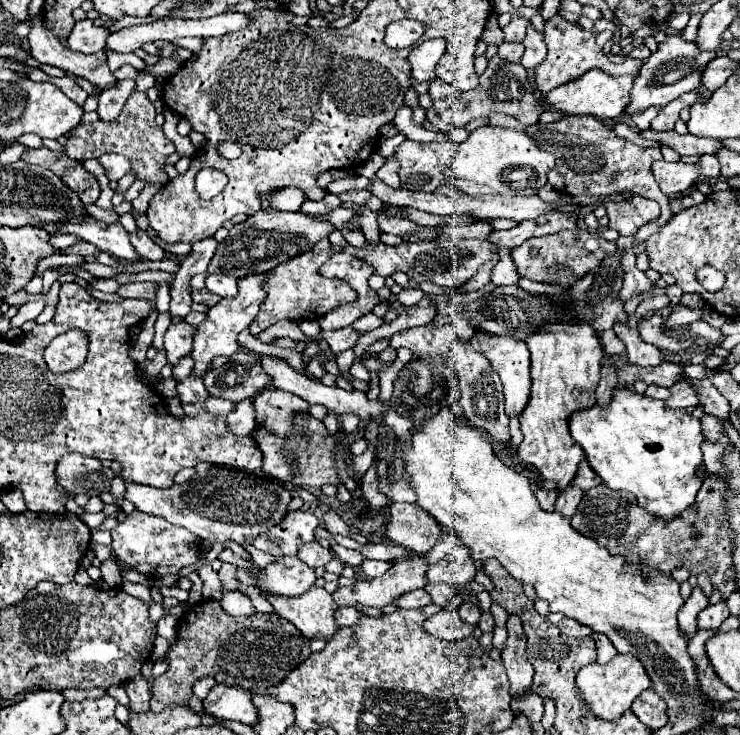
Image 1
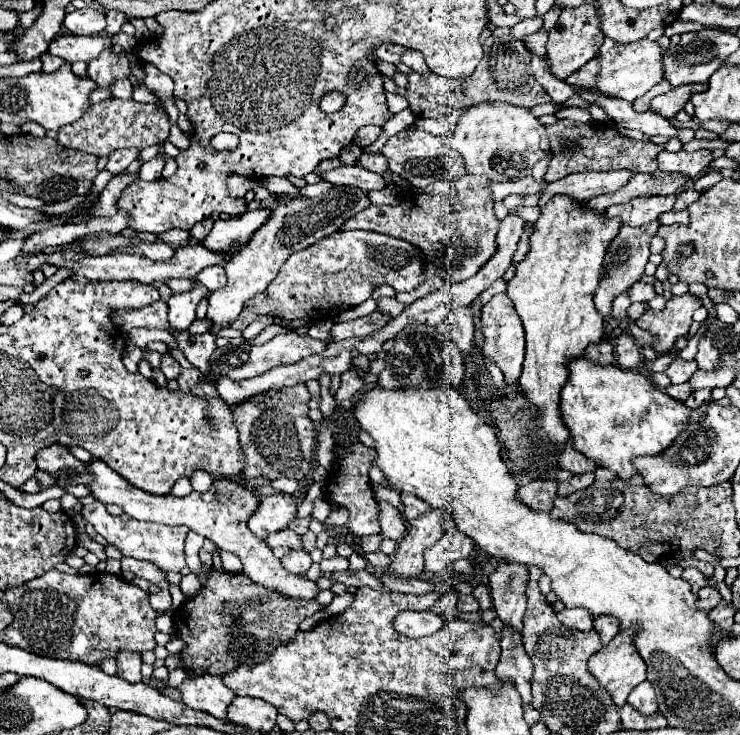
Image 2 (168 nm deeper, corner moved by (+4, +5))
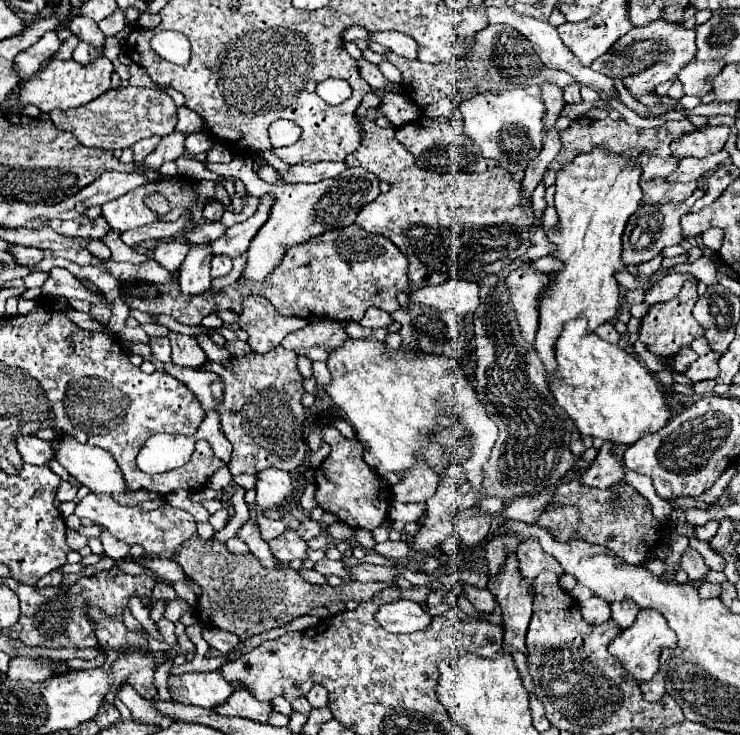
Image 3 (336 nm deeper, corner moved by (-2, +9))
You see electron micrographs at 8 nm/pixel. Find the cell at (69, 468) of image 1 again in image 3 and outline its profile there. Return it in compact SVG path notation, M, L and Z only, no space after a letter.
M18 437L18 451L22 453L24 463L32 465L46 465L54 459L54 445L34 437Z

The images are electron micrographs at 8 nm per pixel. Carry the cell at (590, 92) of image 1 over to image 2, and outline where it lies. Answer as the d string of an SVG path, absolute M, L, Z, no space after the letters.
M605 36L598 55L592 61L588 61L582 69L572 73L566 79L566 83L574 87L584 87L584 89L598 89L604 95L620 97L632 103L636 97L644 95L646 91L650 91L656 83L664 79L662 57L664 57L662 47L656 41L640 39L634 43L616 43Z

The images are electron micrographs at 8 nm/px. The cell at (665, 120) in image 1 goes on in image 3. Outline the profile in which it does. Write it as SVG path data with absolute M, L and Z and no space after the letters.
M688 63L680 73L678 79L684 85L684 95L694 95L694 97L704 97L710 93L710 83L708 79L718 75L722 65L702 65L702 63Z

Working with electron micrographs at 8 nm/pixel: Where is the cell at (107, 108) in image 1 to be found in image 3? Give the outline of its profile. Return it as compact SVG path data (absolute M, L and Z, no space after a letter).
M74 17L70 23L68 23L68 29L80 39L80 41L86 41L90 43L100 55L104 53L106 49L106 35L98 29L98 25L90 19L84 19L84 17Z

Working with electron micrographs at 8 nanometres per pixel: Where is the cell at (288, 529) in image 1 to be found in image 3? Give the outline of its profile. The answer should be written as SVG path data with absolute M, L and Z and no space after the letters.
M264 469L258 473L256 483L256 507L260 511L280 509L292 497L294 485L290 473L282 473L278 469Z

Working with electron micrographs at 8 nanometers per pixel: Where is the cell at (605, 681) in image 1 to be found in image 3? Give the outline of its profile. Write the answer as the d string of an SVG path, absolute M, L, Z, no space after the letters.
M640 609L634 625L630 625L628 629L624 629L608 647L608 651L620 661L620 665L638 681L638 683L646 683L650 681L656 673L658 673L658 659L660 659L660 649L662 647L674 647L676 645L676 637L672 633L672 629L668 627L666 619L652 611L652 609Z

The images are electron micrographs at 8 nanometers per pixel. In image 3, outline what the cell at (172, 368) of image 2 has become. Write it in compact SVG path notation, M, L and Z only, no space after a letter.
M152 339L150 351L152 351L154 359L158 359L162 363L170 363L170 341L168 339Z

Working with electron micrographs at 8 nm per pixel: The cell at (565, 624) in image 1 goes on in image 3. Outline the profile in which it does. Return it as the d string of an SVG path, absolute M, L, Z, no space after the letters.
M590 597L580 603L580 611L586 623L600 625L610 619L610 605L606 601L600 601L600 597Z

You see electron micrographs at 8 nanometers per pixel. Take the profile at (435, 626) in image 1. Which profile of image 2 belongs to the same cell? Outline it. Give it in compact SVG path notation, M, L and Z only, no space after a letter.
M406 611L398 613L392 625L400 635L416 639L436 633L444 625L444 619L432 611Z

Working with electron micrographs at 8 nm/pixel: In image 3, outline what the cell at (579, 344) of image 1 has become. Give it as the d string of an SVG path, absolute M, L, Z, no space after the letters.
M594 149L592 153L582 153L574 157L574 161L566 163L564 169L556 177L556 195L554 195L554 207L558 213L558 225L548 231L548 241L556 245L556 249L550 253L554 259L562 261L560 271L552 271L548 287L538 297L538 333L534 341L534 349L544 363L546 375L550 377L556 369L556 355L554 345L564 329L564 325L572 319L584 317L588 319L588 331L598 329L602 323L608 323L618 313L618 301L620 301L620 287L616 281L616 273L624 269L622 265L622 231L626 227L626 221L630 215L640 207L642 203L642 189L640 189L640 169L630 167L630 157L640 155L638 151L632 151L628 155L616 155L616 153L604 153L602 149Z

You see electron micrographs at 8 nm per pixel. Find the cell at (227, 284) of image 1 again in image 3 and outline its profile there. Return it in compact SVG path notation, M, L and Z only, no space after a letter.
M214 257L212 259L212 271L210 271L210 275L212 275L212 279L224 277L224 275L230 273L230 269L232 269L232 259L230 257Z

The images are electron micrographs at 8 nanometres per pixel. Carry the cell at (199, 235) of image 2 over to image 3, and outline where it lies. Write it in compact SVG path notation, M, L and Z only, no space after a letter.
M210 203L204 209L204 219L206 221L220 221L222 213L224 213L224 205L222 203Z

